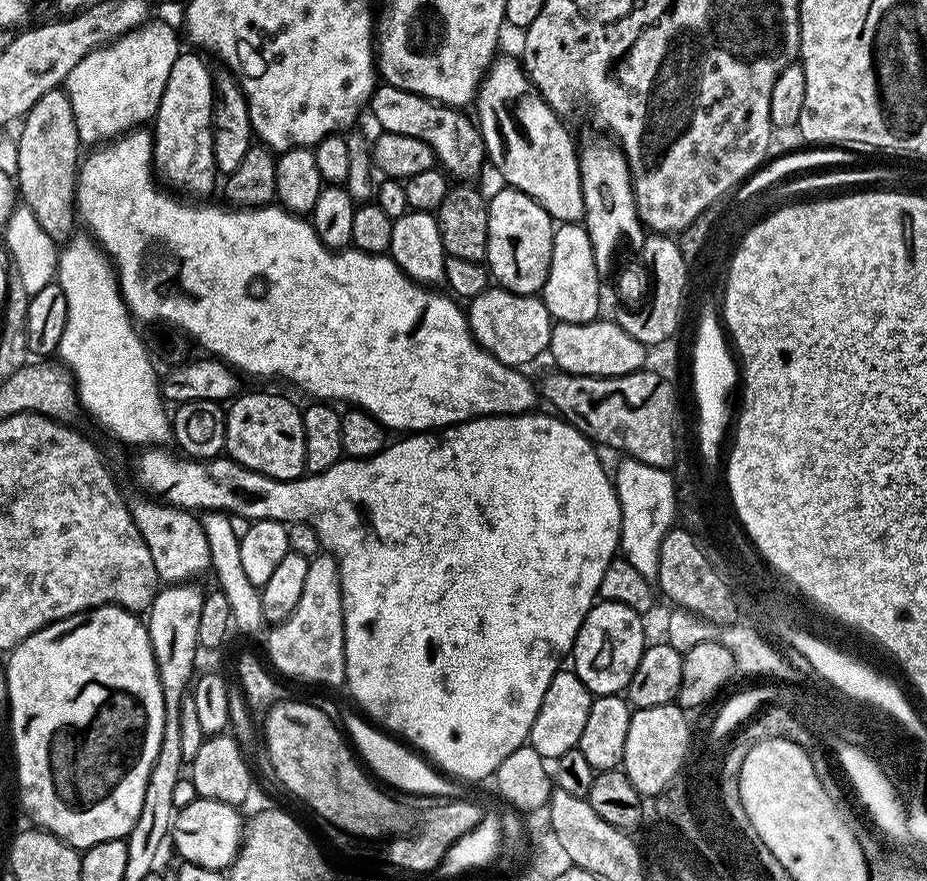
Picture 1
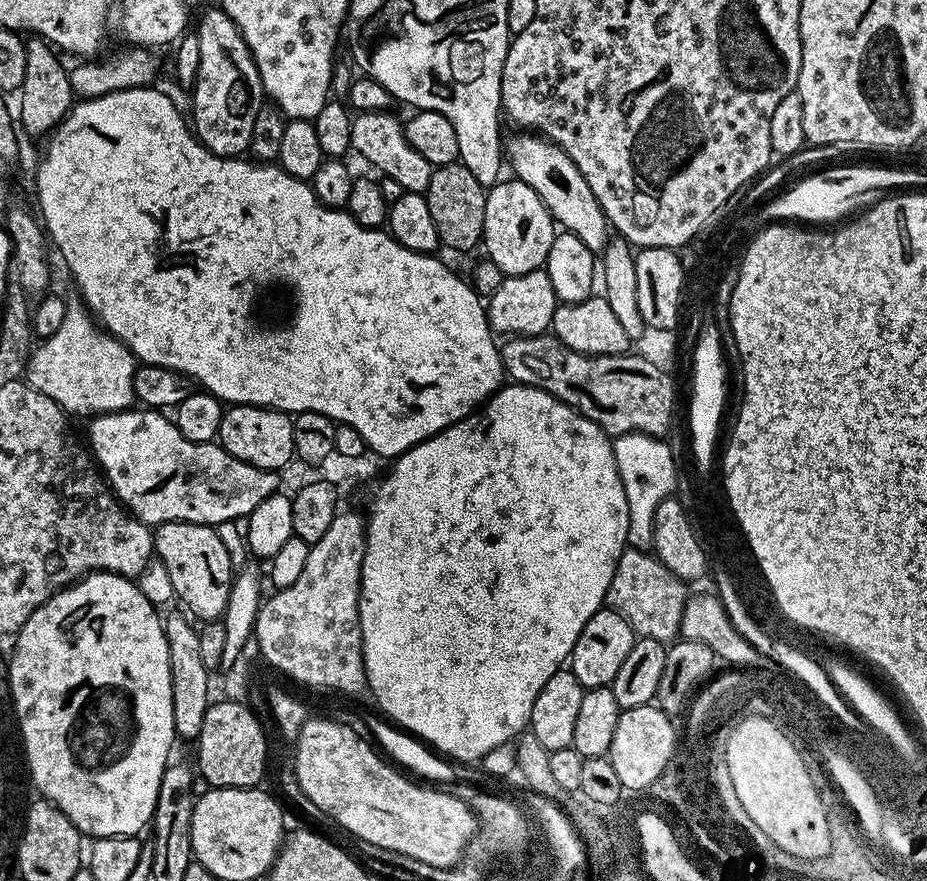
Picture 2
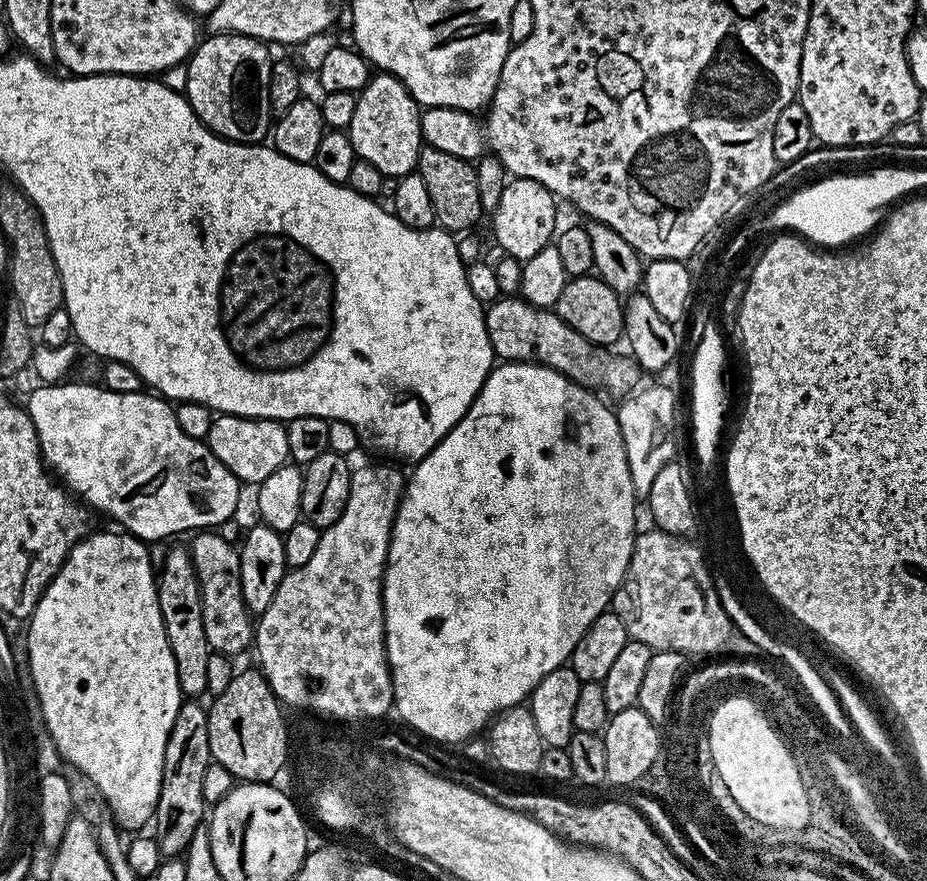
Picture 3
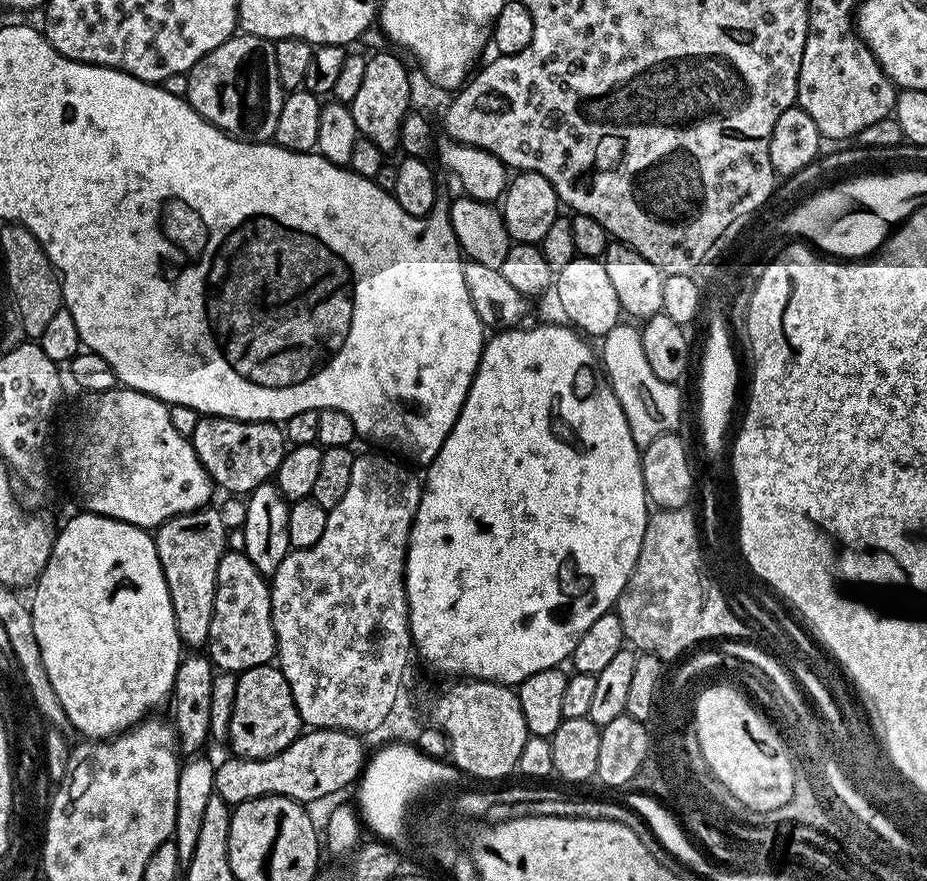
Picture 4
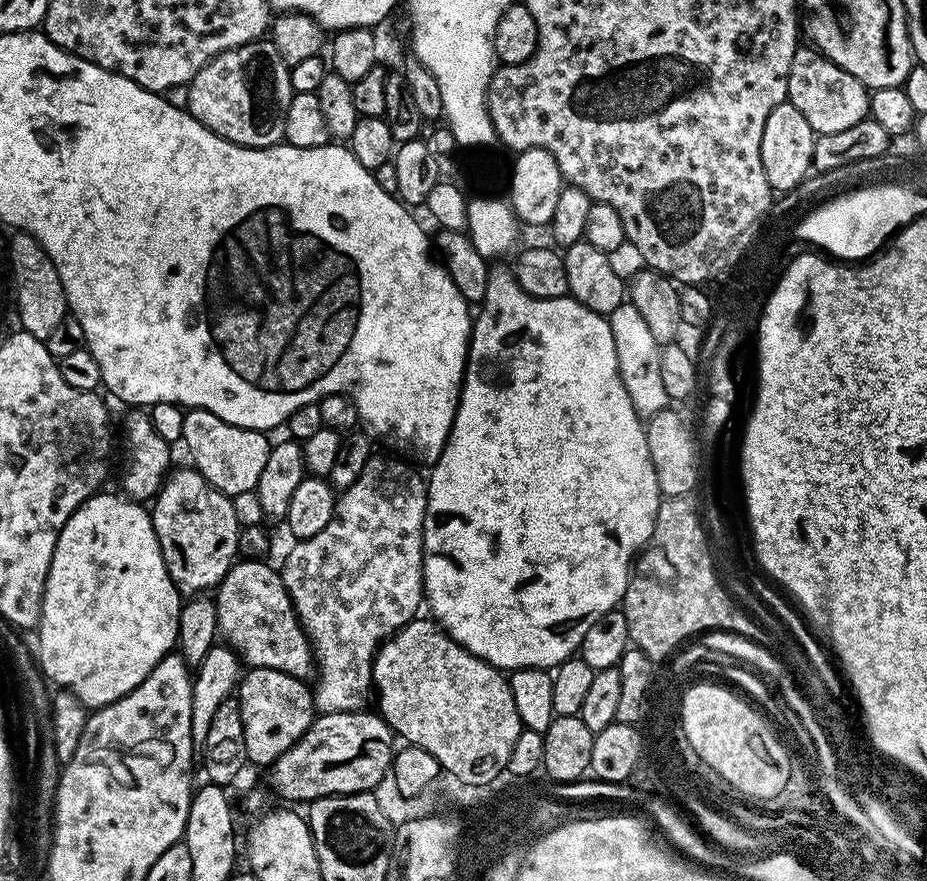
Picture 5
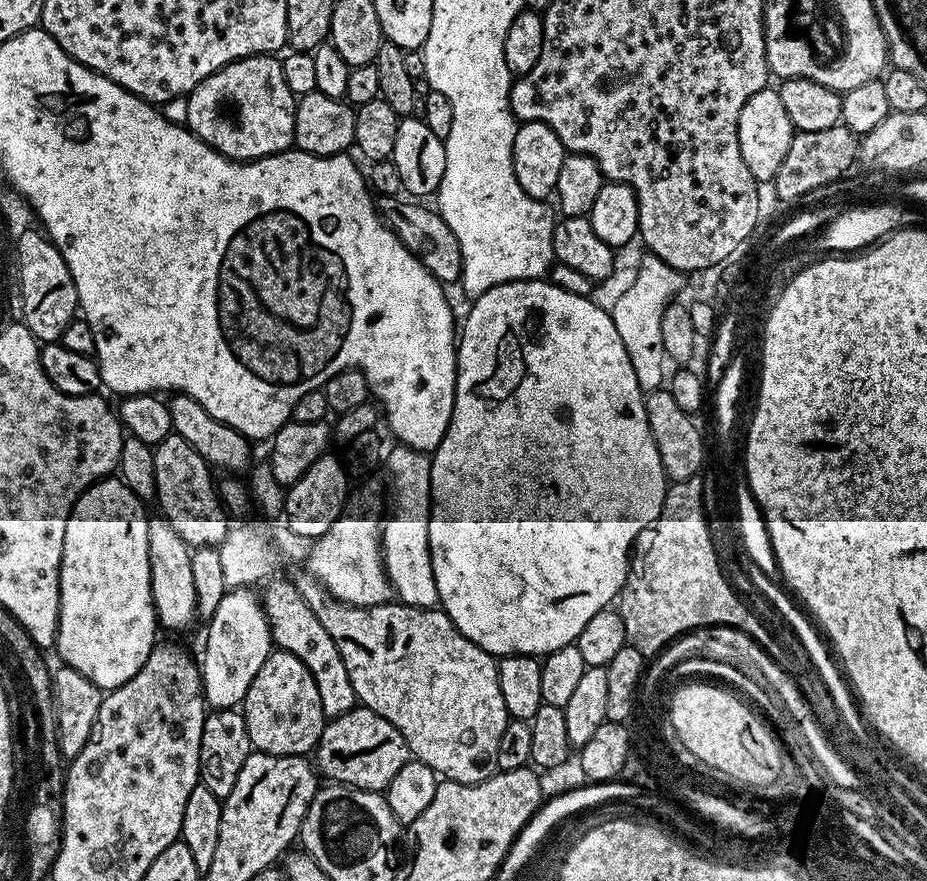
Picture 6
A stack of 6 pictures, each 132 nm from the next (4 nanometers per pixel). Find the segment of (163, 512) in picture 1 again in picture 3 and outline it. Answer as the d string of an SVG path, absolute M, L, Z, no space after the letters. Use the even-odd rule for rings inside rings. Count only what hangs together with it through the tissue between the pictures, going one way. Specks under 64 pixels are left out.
M200 530L191 537L190 551L202 594L202 626L213 653L236 658L254 644L254 617L242 598L240 554L236 544L226 542L212 530Z

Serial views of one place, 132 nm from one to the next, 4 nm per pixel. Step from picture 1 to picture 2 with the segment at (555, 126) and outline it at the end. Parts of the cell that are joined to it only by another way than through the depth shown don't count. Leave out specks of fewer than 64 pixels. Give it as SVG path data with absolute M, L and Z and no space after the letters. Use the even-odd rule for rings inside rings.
M524 130L506 144L506 160L514 171L515 179L526 182L552 215L552 219L565 232L572 232L593 254L603 253L610 239L610 225L600 208L598 198L594 198L594 190L586 186L586 178L578 170L578 166L569 156L550 140L539 134Z

